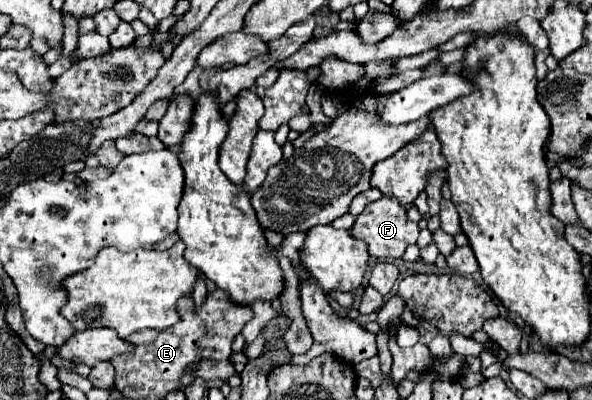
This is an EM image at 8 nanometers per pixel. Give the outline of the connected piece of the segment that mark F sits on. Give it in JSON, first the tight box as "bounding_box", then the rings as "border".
{"bounding_box":[350,197,418,259],"border":[[[382,197],[374,203],[370,203],[358,217],[356,217],[356,223],[354,227],[350,229],[350,233],[358,239],[364,239],[368,243],[368,251],[372,257],[384,257],[384,259],[390,259],[390,257],[402,257],[406,247],[410,243],[416,243],[418,239],[418,225],[412,223],[404,211],[404,207],[400,207],[400,203],[396,203],[396,199],[388,199],[388,197]]]}

